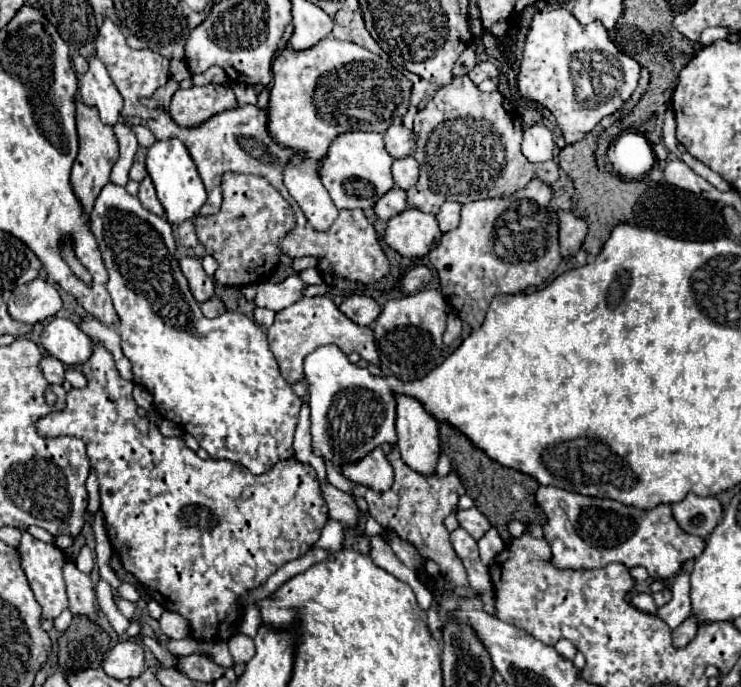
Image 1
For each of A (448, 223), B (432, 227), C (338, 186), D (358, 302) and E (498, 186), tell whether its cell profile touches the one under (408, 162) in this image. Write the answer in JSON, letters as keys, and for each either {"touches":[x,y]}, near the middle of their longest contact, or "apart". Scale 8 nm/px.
{"A":"apart","B":"apart","C":{"touches":[392,174]},"D":"apart","E":{"touches":[418,172]}}

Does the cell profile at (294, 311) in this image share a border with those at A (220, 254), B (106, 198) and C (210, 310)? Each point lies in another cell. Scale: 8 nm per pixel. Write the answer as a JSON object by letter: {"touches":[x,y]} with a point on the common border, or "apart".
{"A":"apart","B":{"touches":[276,359]},"C":"apart"}

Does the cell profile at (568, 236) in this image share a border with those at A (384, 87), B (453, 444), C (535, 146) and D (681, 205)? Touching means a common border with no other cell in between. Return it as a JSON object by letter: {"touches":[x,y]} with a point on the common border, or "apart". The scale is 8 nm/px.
{"A":"apart","B":"apart","C":"apart","D":{"touches":[581,218]}}

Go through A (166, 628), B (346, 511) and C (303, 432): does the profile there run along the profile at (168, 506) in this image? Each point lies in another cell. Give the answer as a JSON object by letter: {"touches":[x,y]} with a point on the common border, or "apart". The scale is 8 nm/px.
{"A":{"touches":[181,616]},"B":{"touches":[324,500]},"C":{"touches":[310,465]}}

